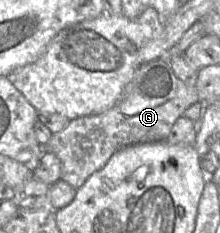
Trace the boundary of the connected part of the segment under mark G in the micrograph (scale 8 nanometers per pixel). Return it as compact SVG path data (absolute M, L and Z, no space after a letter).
M168 55L160 57L137 68L115 106L100 114L70 120L63 130L52 134L43 150L54 153L60 160L60 179L78 189L94 172L103 168L119 149L133 144L166 141L175 121L194 103L200 103L196 87L185 84L175 75Z

